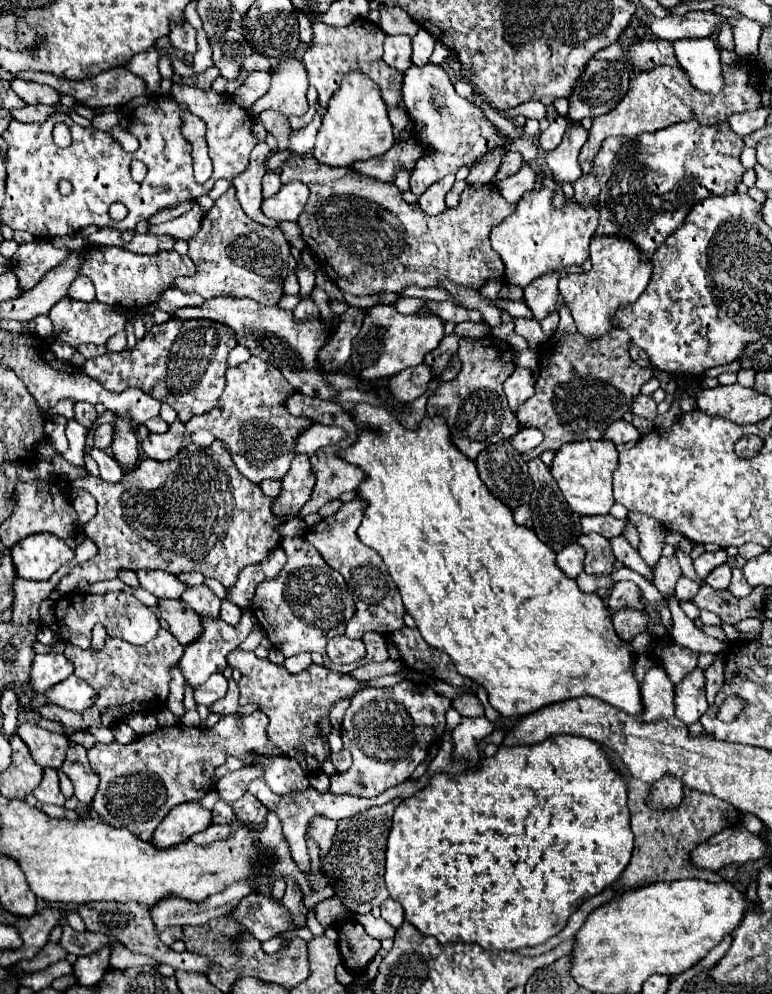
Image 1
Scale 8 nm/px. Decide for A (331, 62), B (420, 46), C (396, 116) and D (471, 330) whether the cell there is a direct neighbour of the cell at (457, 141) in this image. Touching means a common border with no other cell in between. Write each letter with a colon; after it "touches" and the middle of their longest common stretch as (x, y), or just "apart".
A: touches (401, 92)
B: touches (420, 66)
C: touches (408, 117)
D: apart

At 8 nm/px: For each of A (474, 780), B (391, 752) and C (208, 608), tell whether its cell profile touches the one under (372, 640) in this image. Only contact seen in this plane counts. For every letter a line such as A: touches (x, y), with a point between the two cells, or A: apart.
A: apart
B: apart
C: apart

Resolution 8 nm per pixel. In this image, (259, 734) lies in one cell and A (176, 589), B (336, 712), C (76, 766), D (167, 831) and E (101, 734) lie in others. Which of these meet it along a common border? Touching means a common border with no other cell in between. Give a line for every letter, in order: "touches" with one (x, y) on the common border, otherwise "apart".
A: apart
B: apart
C: touches (95, 774)
D: touches (167, 814)
E: touches (105, 743)

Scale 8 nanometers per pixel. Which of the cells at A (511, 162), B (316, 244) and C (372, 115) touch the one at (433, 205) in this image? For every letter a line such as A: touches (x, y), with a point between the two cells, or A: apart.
A: apart
B: touches (429, 213)
C: apart

